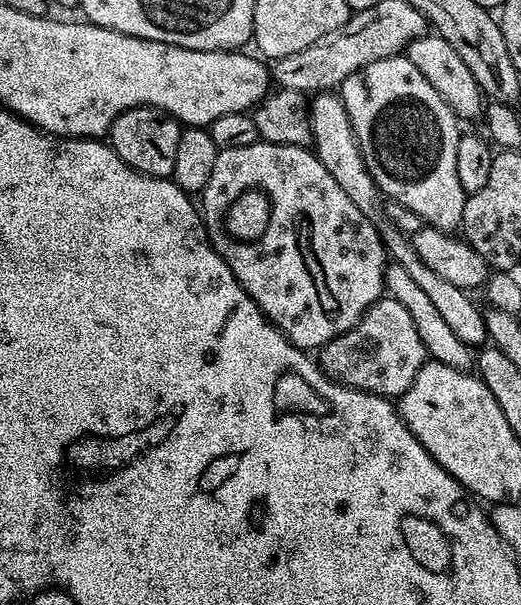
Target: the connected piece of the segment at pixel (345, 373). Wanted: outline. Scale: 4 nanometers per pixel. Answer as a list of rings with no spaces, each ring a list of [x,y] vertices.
[[[384,295],[367,308],[353,328],[318,350],[317,364],[332,381],[338,381],[349,389],[362,389],[364,393],[398,399],[413,383],[417,371],[428,357],[421,335],[417,335],[413,315],[405,311],[400,301]]]

